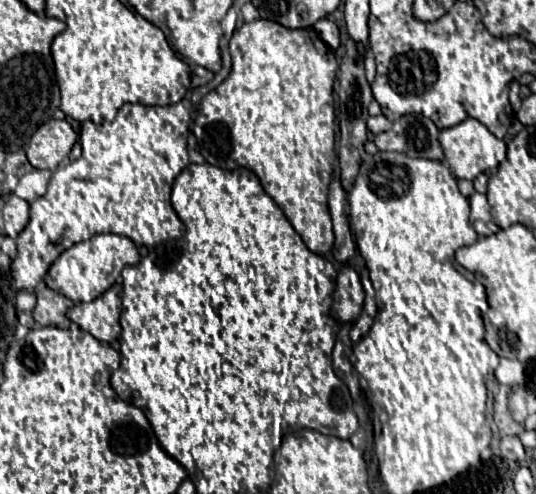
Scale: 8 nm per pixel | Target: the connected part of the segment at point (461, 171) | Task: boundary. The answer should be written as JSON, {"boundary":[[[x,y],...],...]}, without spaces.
{"boundary":[[[464,120],[452,128],[446,128],[440,132],[440,144],[446,154],[446,162],[454,170],[458,178],[474,180],[482,172],[492,172],[498,168],[498,163],[506,159],[507,144],[492,134],[484,124],[478,120]]]}

